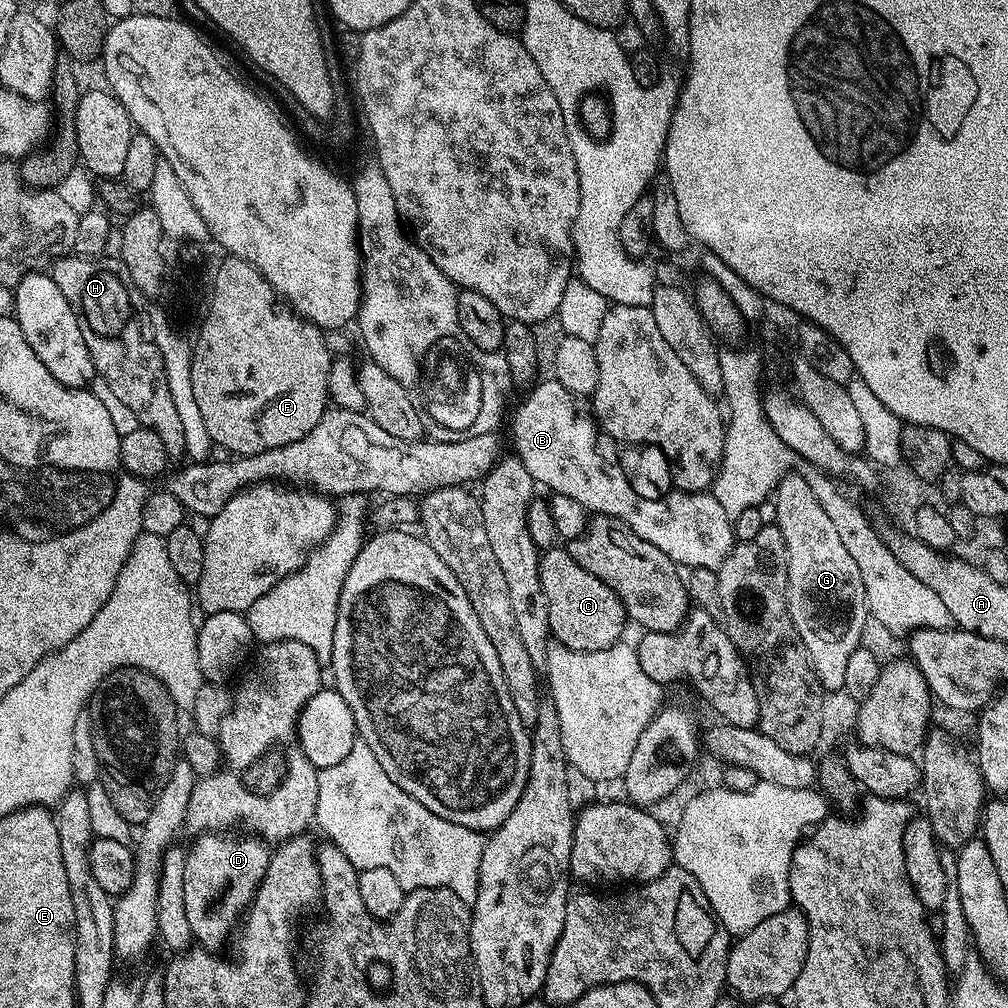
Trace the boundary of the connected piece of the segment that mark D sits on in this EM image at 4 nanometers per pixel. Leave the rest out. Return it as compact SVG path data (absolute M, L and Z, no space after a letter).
M205 832L195 837L196 845L187 849L182 870L182 887L186 901L186 918L190 921L193 941L199 947L220 950L224 943L231 941L238 921L248 911L248 906L256 896L256 887L264 880L268 872L270 848L255 834L221 834Z

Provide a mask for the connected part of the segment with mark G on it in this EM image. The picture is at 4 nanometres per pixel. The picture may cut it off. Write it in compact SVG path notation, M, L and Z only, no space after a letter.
M783 476L775 490L774 501L777 506L775 523L786 542L788 613L792 624L820 687L843 689L846 658L861 647L864 623L870 620L858 562L850 558L834 522L830 522L826 510L822 510L822 502L818 502L804 476Z

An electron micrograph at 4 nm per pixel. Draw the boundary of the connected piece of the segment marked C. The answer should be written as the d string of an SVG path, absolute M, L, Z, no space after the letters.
M553 546L539 557L542 594L546 598L546 614L551 639L579 652L606 650L621 643L626 623L623 602L590 570L582 570L563 547Z

